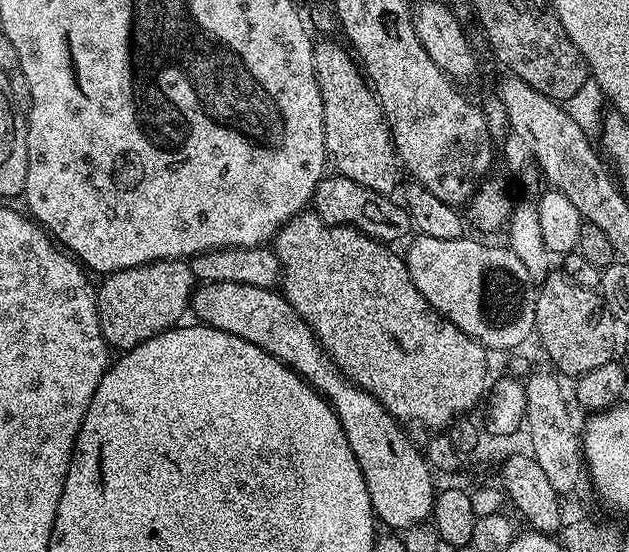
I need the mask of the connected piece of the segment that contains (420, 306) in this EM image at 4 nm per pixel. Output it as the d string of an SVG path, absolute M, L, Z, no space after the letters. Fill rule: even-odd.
M303 210L298 215L293 216L287 224L278 231L278 235L272 241L274 253L278 255L280 266L282 267L282 278L280 281L280 292L298 312L300 318L304 320L308 327L318 337L322 351L337 364L338 369L344 373L350 383L358 388L364 389L372 398L384 406L403 425L423 424L430 430L446 430L455 420L465 417L469 408L479 407L484 393L488 388L486 380L486 356L487 349L483 348L479 340L473 340L468 334L464 334L450 320L445 320L428 301L422 297L420 290L412 282L412 278L406 269L405 259L393 252L393 247L387 246L383 241L374 240L362 232L357 232L355 228L347 228L344 224L325 224L312 210Z

